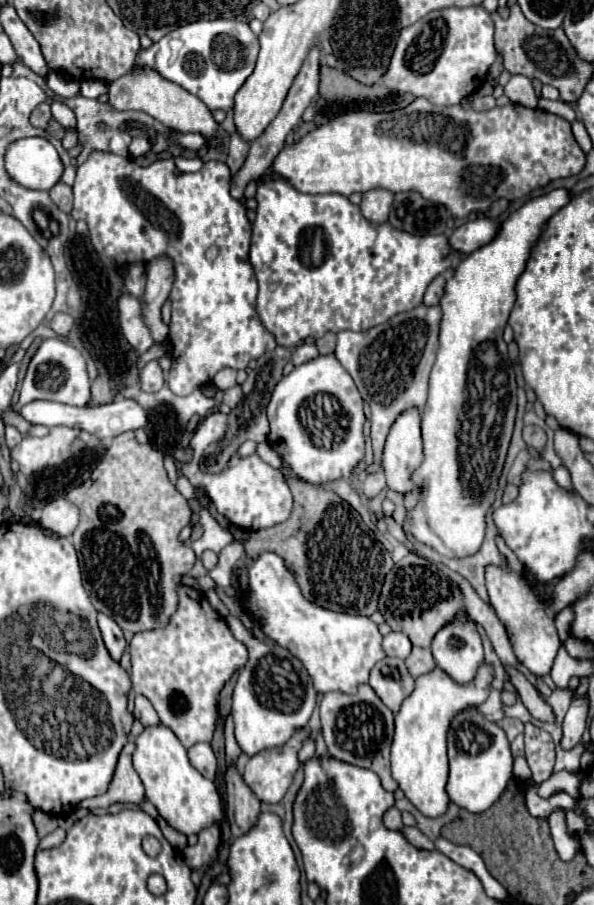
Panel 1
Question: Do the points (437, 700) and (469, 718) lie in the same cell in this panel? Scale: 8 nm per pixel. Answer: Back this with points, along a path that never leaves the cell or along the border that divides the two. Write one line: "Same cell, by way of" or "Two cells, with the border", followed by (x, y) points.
Two cells, with the border (449, 795), (447, 792), (449, 781), (447, 732), (456, 713), (465, 708), (478, 707)

